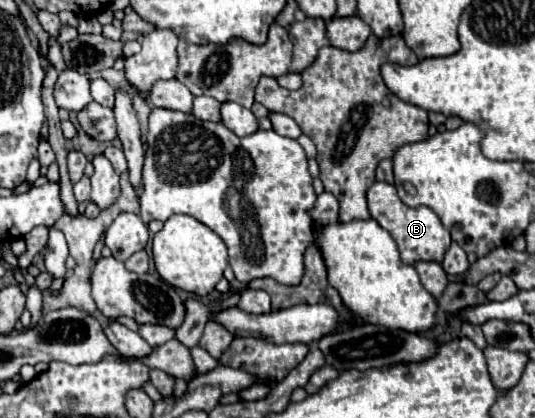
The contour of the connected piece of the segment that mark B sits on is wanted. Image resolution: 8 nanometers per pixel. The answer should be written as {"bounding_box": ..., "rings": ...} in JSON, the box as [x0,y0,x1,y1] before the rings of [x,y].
{"bounding_box":[367,182,445,264],"rings":[[[375,182],[369,190],[367,190],[367,202],[369,202],[369,212],[371,218],[383,228],[387,230],[401,254],[401,260],[405,264],[415,264],[419,260],[433,260],[433,262],[441,262],[443,254],[445,254],[445,228],[441,224],[441,220],[437,218],[437,214],[425,206],[421,208],[409,208],[401,202],[401,198],[397,196],[397,190],[393,184],[387,182]]]}

